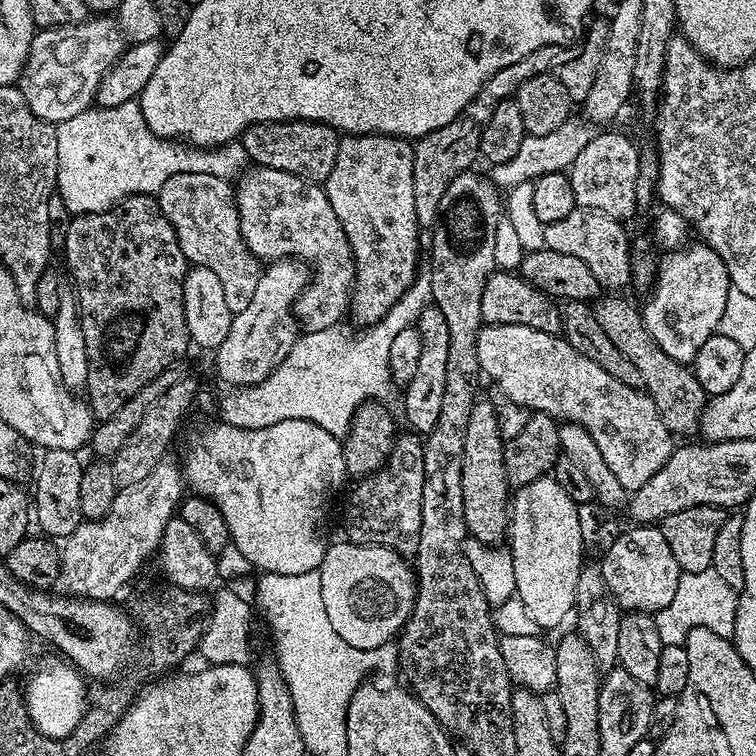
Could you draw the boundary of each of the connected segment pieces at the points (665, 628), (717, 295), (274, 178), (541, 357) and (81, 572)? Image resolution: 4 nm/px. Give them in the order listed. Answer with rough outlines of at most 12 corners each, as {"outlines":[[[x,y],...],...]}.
{"outlines":[[[712,567],[681,572],[655,613],[663,644],[705,628],[731,640],[737,589]],[[709,244],[659,257],[644,328],[691,365],[732,287]],[[252,166],[235,181],[257,260],[310,265],[304,332],[337,327],[356,263],[319,183]],[[476,334],[481,373],[510,402],[582,425],[629,493],[674,436],[647,392],[563,335]],[[165,458],[60,548],[59,587],[111,601],[186,492]]]}

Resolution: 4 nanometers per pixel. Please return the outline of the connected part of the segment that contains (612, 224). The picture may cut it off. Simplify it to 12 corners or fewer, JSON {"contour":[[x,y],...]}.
{"contour":[[577,206],[547,247],[586,262],[604,290],[632,284],[625,225]]}

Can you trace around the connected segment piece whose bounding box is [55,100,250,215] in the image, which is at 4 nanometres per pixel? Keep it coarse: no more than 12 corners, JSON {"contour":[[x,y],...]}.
{"contour":[[136,100],[56,127],[71,215],[155,195],[176,174],[230,180],[241,141],[155,136]]}

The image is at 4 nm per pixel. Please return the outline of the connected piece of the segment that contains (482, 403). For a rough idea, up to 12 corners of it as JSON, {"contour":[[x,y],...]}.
{"contour":[[491,399],[466,422],[468,536],[499,545],[510,528],[504,435]]}

